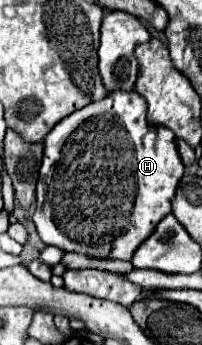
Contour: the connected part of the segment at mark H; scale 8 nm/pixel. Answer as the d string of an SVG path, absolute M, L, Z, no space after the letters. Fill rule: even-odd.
M136 90L112 92L106 98L80 108L72 116L66 116L44 138L44 160L40 166L32 220L40 238L50 246L96 258L130 260L136 248L154 232L156 224L170 214L170 202L182 174L184 164L176 150L176 136L168 128L146 120L144 98L136 94ZM128 198L132 200L132 208L126 210L124 202Z

